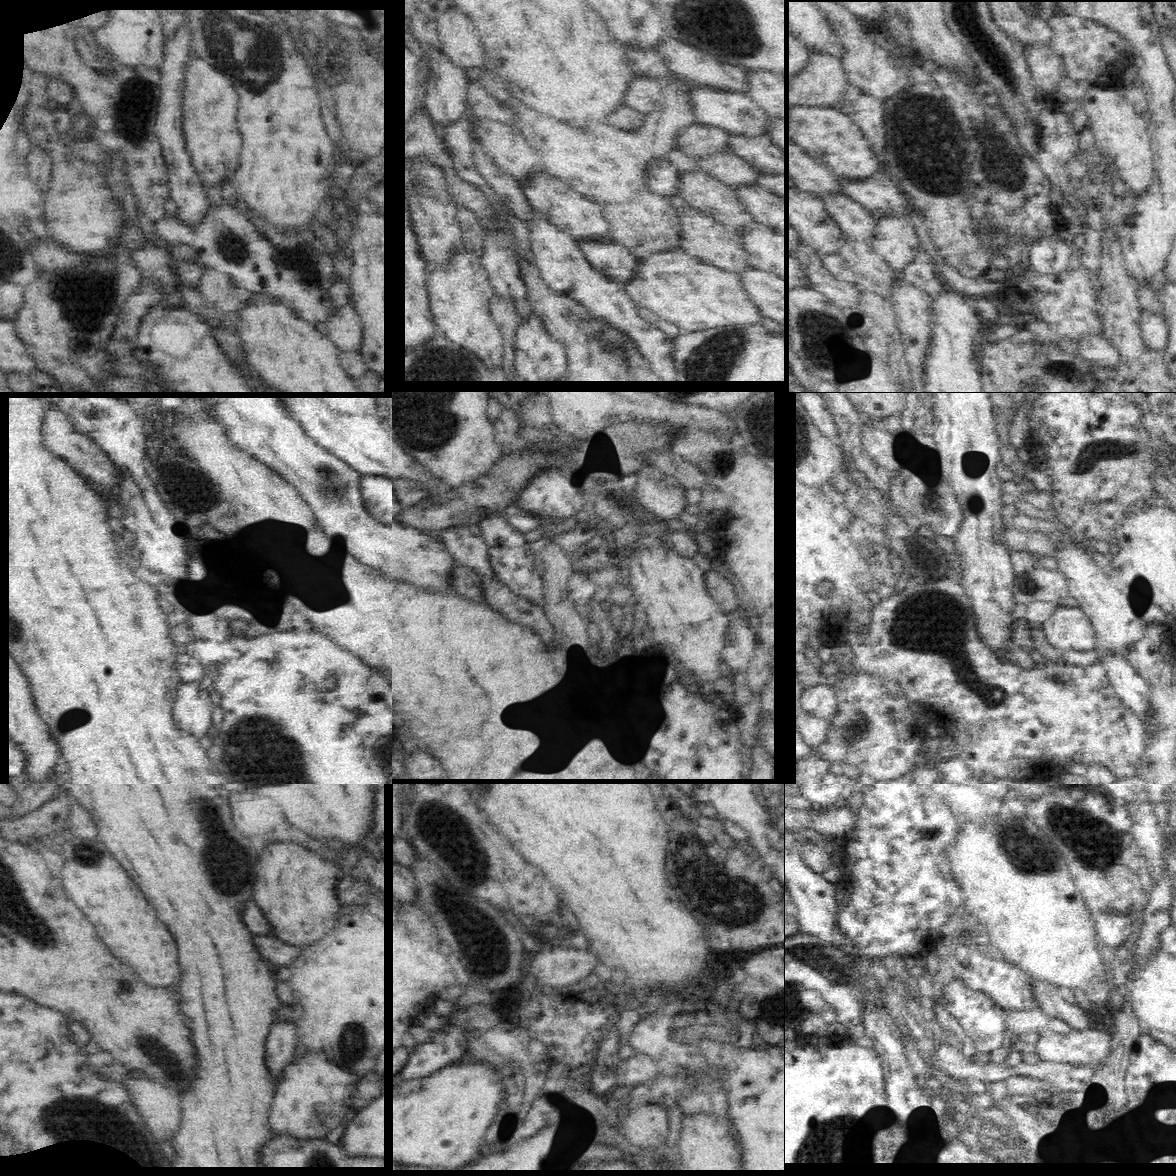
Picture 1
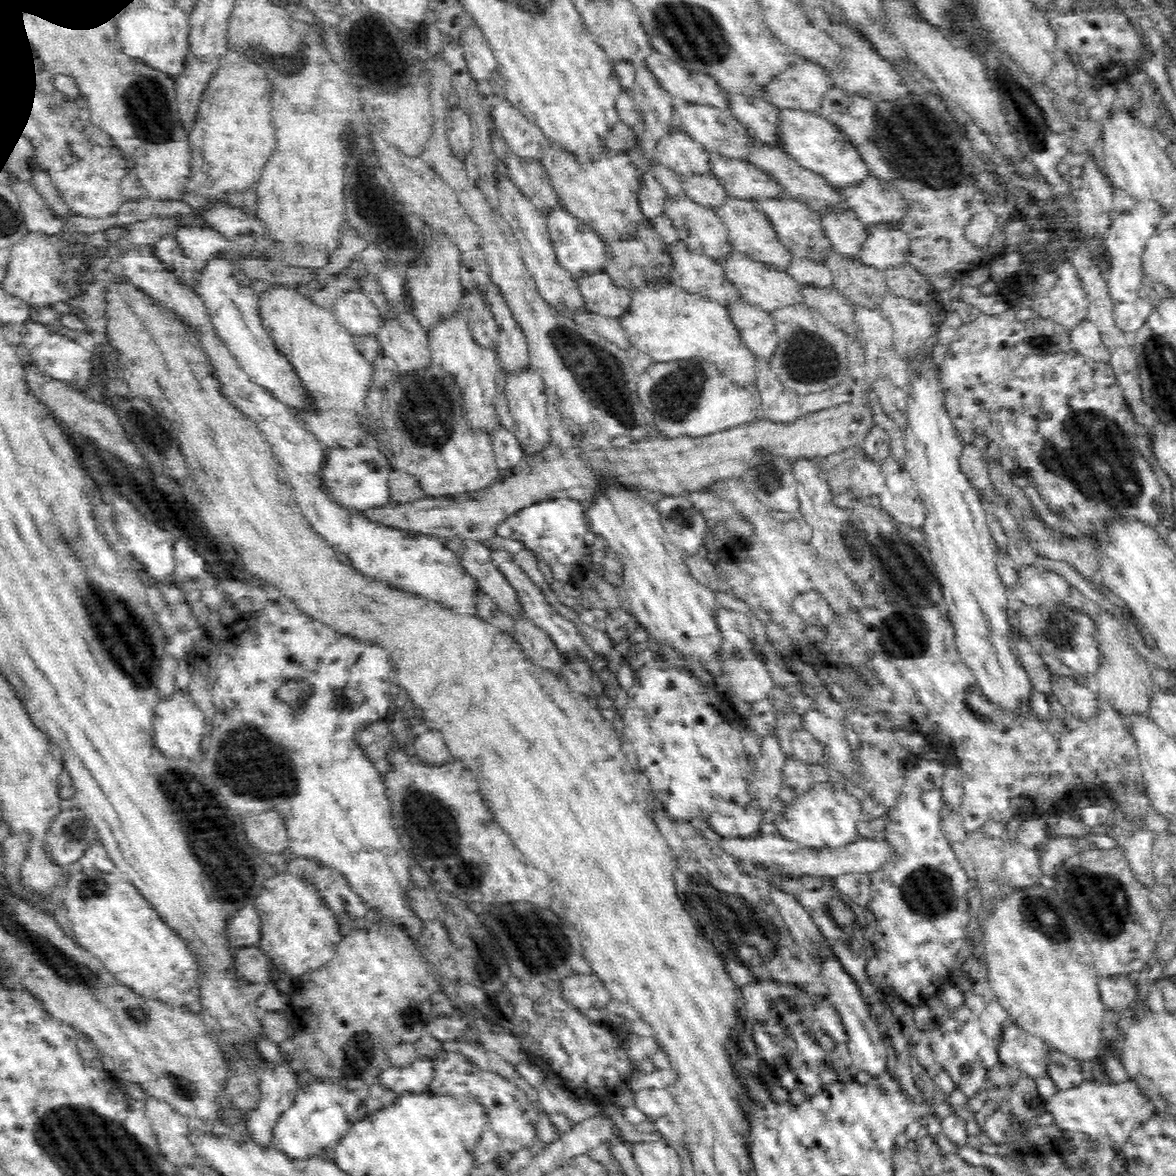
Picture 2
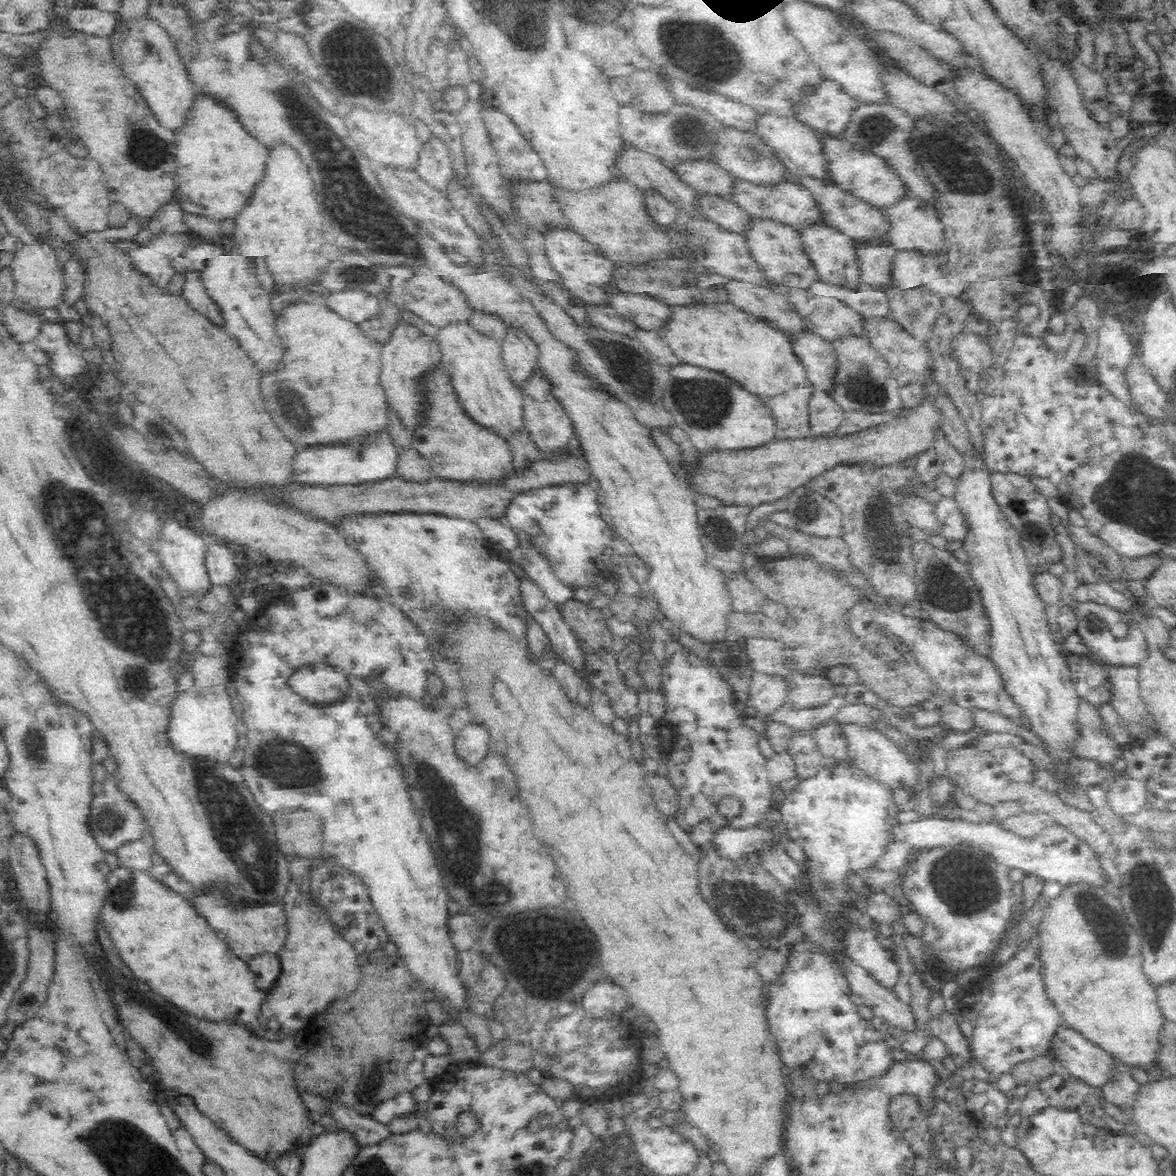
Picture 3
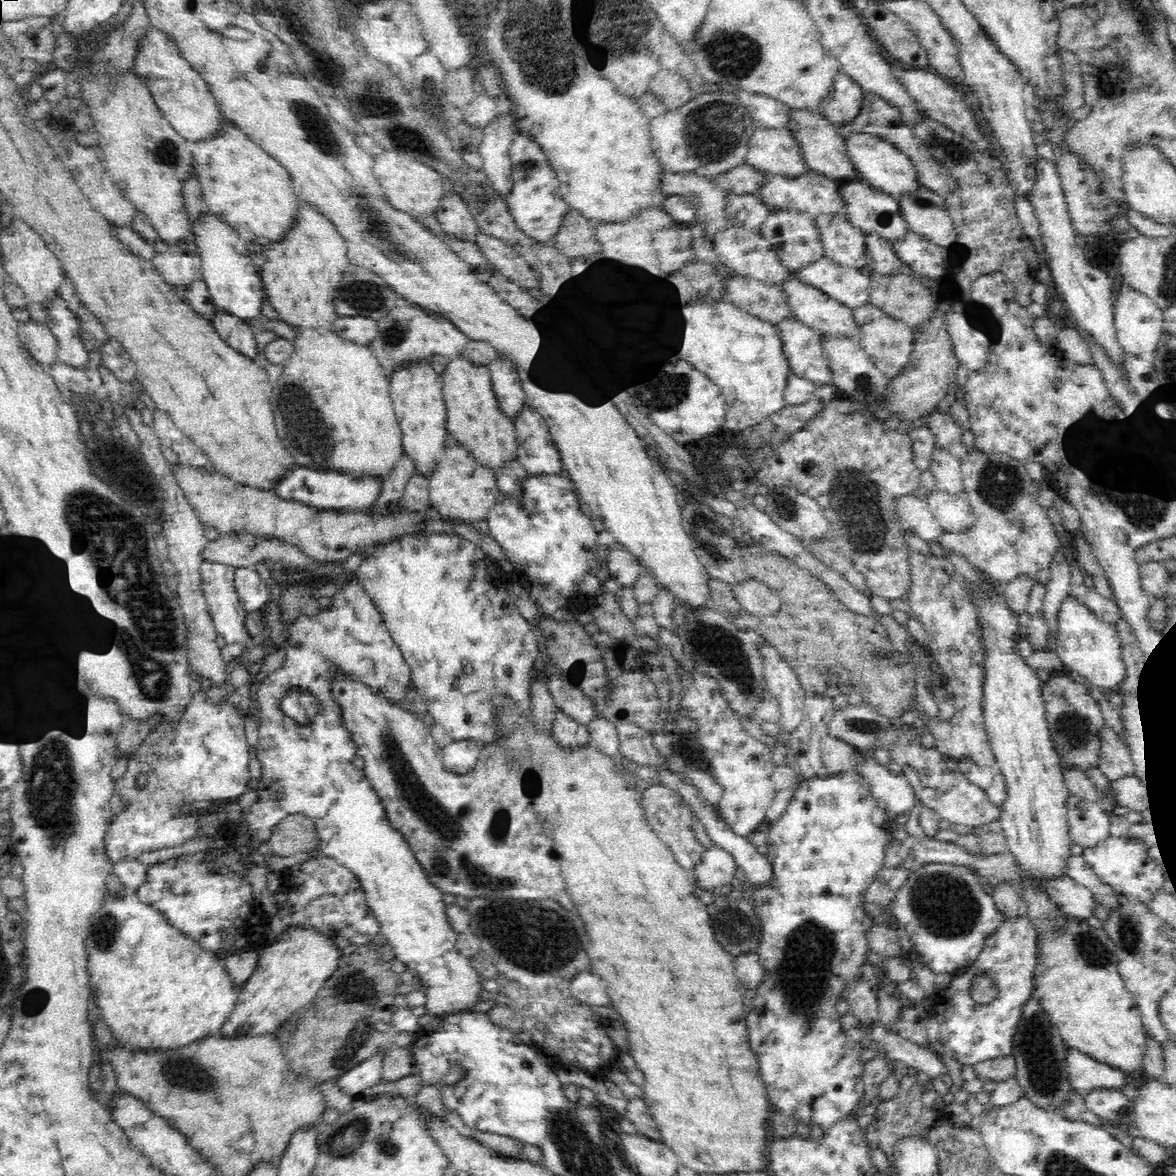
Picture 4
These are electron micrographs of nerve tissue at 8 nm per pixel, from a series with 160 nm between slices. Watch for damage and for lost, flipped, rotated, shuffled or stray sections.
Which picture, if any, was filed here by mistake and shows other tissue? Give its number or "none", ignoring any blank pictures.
none

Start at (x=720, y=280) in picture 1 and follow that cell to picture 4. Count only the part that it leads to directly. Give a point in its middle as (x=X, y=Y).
(x=742, y=355)

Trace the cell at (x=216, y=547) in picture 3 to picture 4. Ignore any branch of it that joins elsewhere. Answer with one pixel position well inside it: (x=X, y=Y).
(x=253, y=595)

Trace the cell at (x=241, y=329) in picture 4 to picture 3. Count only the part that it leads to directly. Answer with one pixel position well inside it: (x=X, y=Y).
(x=194, y=293)

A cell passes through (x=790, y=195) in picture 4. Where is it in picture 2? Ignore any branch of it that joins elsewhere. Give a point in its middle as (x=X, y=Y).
(x=742, y=180)

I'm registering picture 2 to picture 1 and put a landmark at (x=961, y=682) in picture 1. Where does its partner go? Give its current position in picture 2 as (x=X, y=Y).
(x=959, y=702)

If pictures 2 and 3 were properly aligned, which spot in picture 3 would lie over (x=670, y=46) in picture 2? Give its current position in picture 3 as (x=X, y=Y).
(x=670, y=55)

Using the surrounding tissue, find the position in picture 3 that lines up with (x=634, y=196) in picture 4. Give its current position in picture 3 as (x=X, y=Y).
(x=614, y=188)

